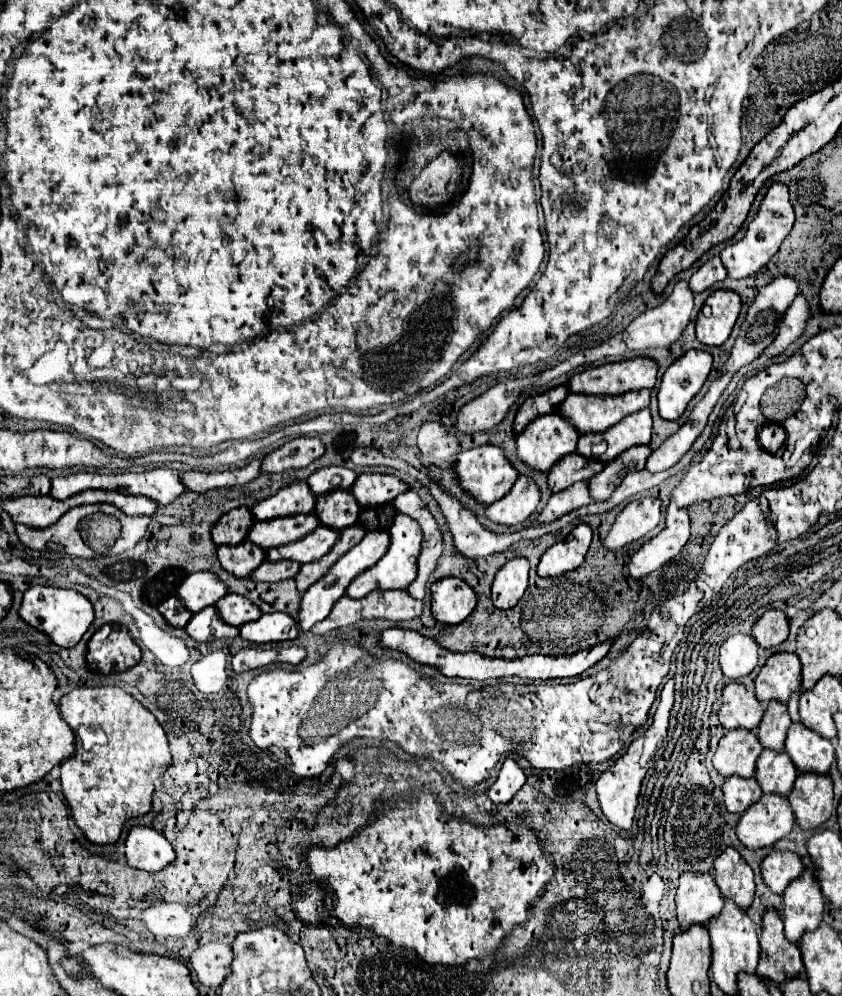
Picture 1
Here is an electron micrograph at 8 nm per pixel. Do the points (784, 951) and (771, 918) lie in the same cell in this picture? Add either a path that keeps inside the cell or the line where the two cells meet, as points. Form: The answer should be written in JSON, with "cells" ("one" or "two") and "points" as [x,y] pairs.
{"cells":"one","points":[[777,935]]}

